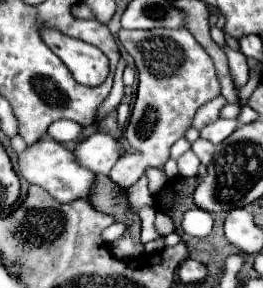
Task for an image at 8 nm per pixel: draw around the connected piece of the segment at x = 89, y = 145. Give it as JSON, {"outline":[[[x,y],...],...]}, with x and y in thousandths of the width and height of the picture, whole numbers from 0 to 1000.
{"outline":[[[369,458],[331,486],[300,493],[285,514],[285,549],[316,563],[316,576],[346,576],[361,604],[414,604],[430,569],[460,549],[460,493],[422,465]]]}

